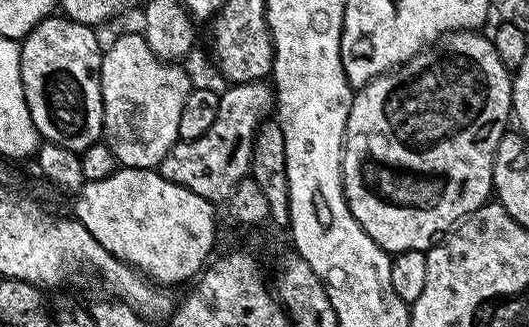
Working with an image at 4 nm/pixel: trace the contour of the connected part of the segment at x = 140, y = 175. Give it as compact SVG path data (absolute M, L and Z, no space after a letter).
M120 167L114 171L112 177L84 183L73 199L73 218L92 233L97 243L159 286L173 287L172 285L190 277L195 278L211 258L210 253L216 239L215 204L197 196L191 190L184 189L183 186L168 181L153 168L142 170Z

